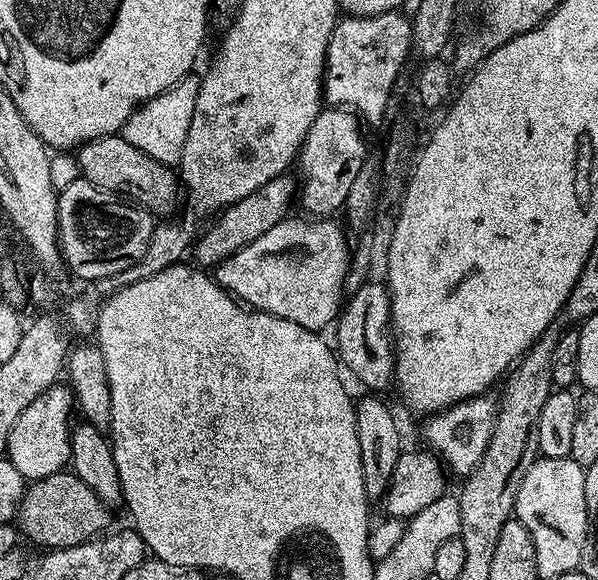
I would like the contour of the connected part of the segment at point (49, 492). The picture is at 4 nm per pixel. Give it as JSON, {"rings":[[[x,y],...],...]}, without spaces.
{"rings":[[[63,470],[58,474],[51,474],[50,477],[37,479],[27,486],[16,523],[23,536],[25,534],[32,542],[44,546],[44,549],[64,549],[97,538],[97,534],[110,523],[110,511],[111,508],[85,482],[71,471]]]}

